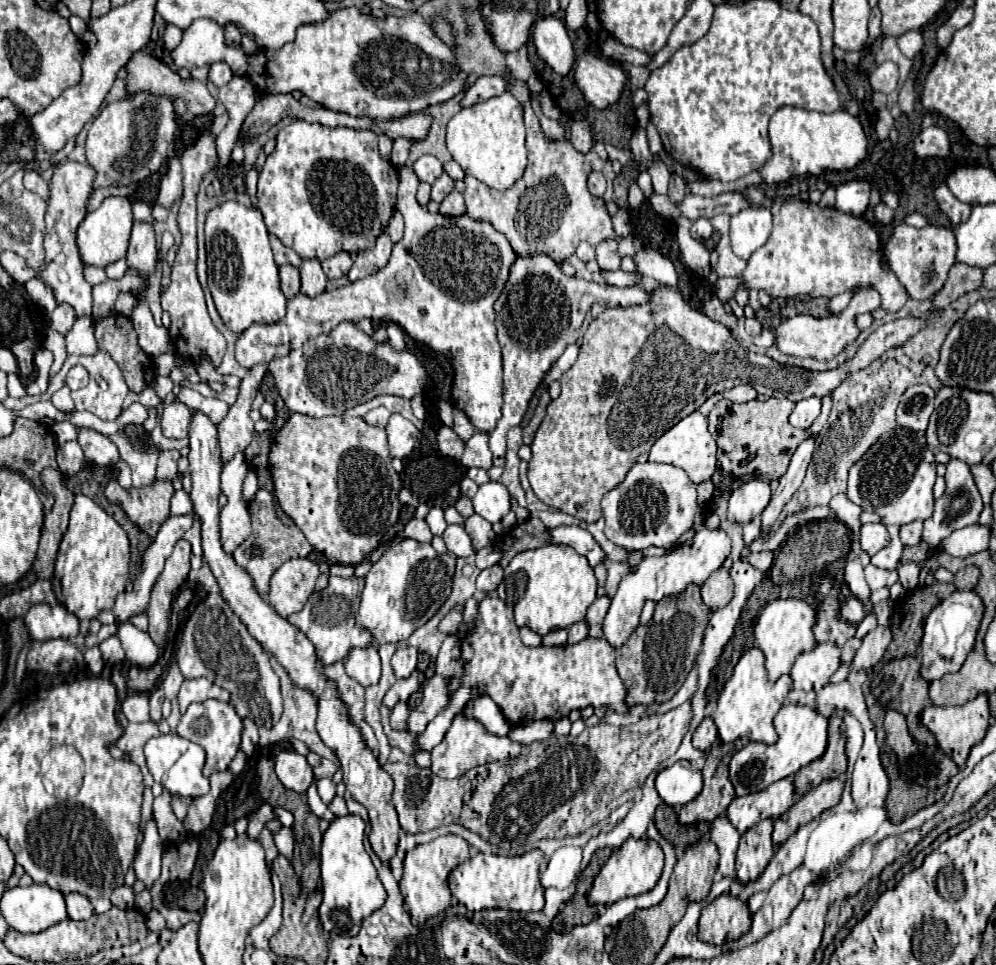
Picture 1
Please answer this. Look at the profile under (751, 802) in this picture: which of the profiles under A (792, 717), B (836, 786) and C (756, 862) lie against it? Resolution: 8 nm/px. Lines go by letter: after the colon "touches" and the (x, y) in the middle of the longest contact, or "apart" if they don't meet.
A: touches (764, 788)
B: touches (787, 811)
C: touches (757, 823)

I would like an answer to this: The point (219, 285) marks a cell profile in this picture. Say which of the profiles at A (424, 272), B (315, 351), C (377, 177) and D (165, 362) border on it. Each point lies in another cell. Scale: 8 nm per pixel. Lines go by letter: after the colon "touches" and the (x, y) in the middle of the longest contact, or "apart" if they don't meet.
A: touches (266, 323)
B: apart
C: touches (263, 219)
D: apart

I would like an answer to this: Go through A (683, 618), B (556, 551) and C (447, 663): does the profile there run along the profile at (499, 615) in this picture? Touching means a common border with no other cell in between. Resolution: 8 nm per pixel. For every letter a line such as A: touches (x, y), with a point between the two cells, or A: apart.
A: touches (620, 679)
B: touches (512, 613)
C: touches (457, 673)

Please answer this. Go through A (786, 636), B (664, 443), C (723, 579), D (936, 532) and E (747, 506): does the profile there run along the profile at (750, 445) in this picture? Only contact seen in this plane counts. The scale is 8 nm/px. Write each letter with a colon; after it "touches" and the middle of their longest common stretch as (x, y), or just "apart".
A: apart
B: touches (714, 439)
C: apart
D: apart
E: touches (757, 477)

